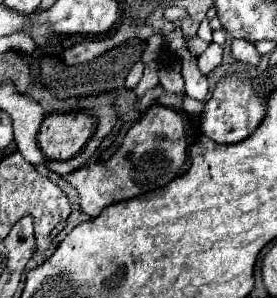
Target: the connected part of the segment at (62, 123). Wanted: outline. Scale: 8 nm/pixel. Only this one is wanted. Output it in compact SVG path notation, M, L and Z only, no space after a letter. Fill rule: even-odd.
M50 113L44 117L38 147L52 161L66 161L74 157L90 139L94 121L82 113Z

